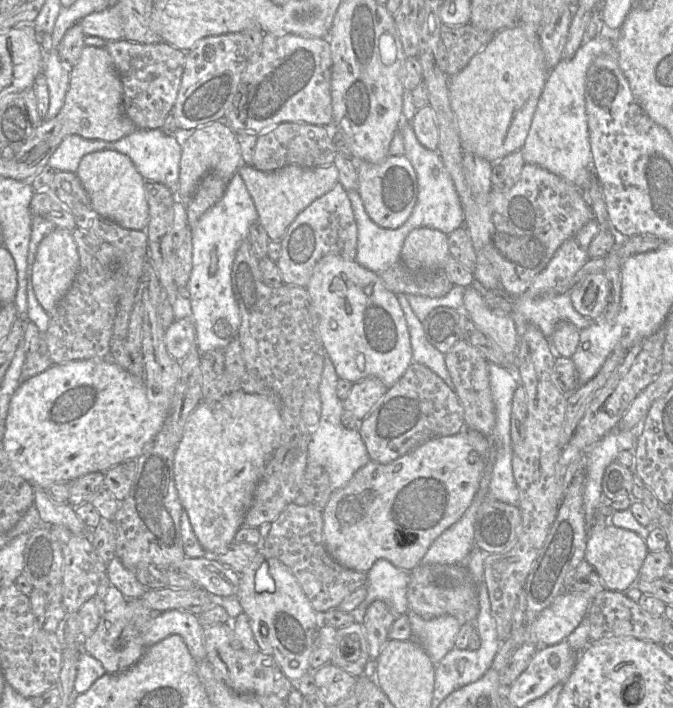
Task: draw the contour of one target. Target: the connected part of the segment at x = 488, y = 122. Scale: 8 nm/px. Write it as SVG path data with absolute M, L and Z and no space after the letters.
M519 23L495 33L491 42L475 54L466 67L449 79L450 105L456 118L463 151L493 164L506 155L521 150L548 74L537 27Z

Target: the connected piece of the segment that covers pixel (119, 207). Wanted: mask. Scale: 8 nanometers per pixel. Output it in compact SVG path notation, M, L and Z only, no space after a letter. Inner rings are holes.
M114 150L92 152L82 157L77 177L87 192L93 209L123 228L145 231L149 223L146 181L131 159Z

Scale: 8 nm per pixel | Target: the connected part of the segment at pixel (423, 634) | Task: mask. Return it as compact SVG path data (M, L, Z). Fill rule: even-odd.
M411 616L412 638L419 643L436 665L455 647L455 639L460 630L460 623L449 616L440 620L426 620L422 617Z

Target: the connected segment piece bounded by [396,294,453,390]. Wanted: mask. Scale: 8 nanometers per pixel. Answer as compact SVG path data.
M396 294L397 300L404 313L409 330L412 350L412 363L422 364L437 374L449 388L453 390L453 383L445 364L445 354L437 350L426 338L421 322L406 298L405 294Z

